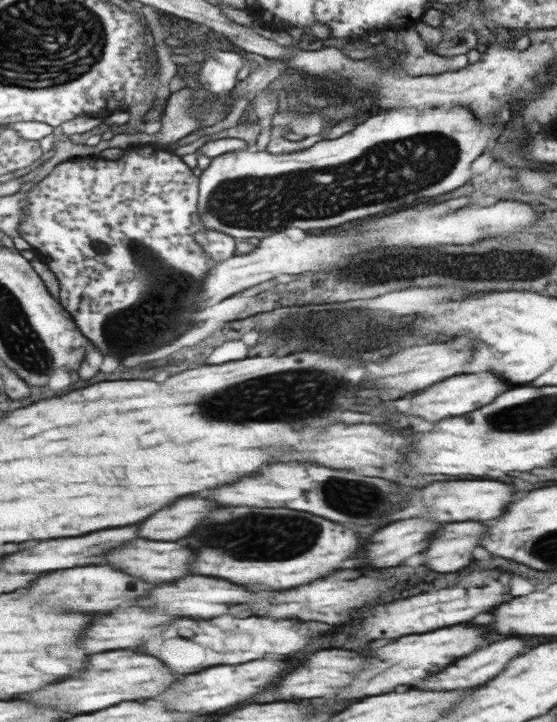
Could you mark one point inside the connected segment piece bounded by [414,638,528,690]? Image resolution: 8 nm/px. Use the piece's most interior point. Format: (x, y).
(480, 666)

